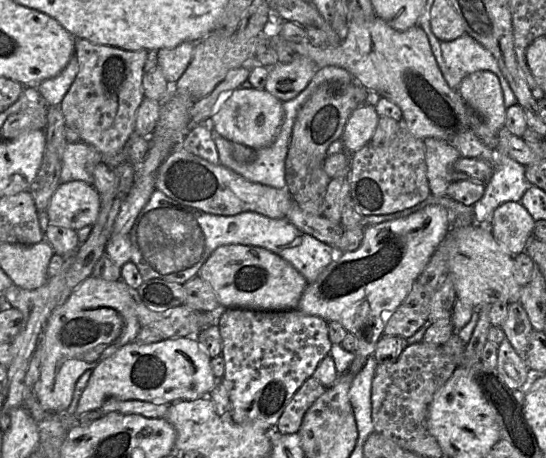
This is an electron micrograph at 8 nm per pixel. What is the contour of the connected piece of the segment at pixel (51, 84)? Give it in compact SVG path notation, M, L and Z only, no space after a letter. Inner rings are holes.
M74 53L66 67L57 76L46 79L36 86L47 105L60 105L75 80L78 70L79 64Z

